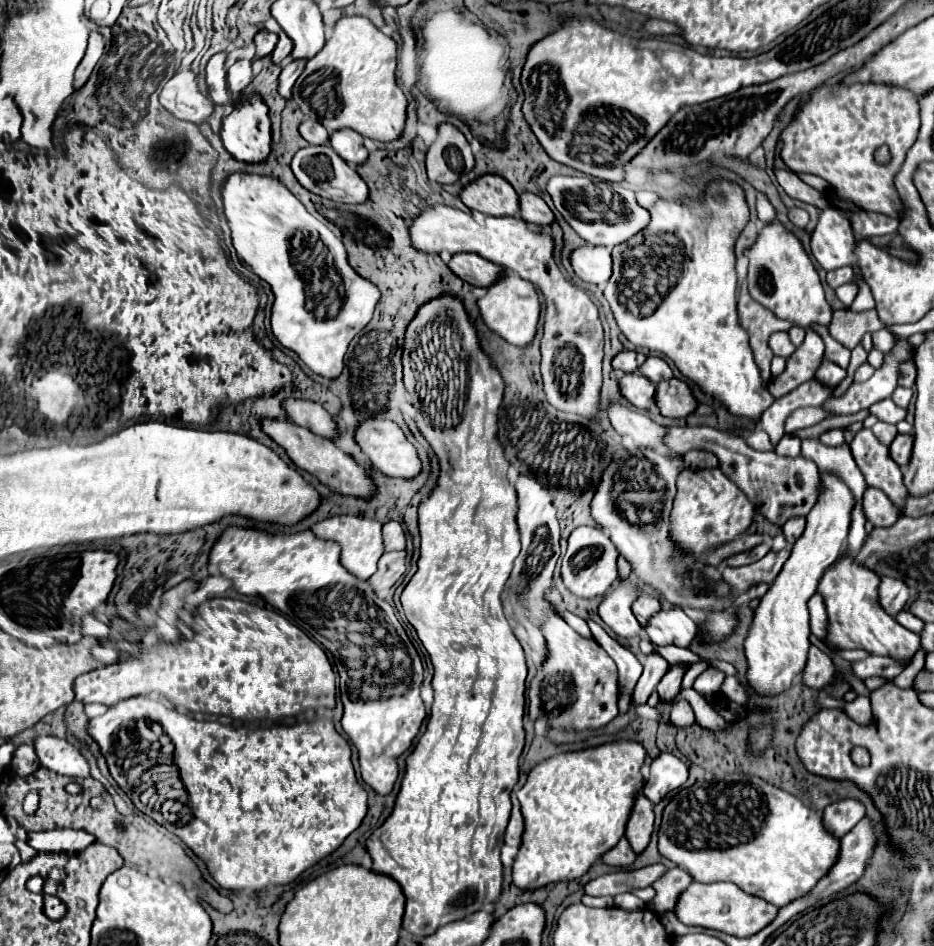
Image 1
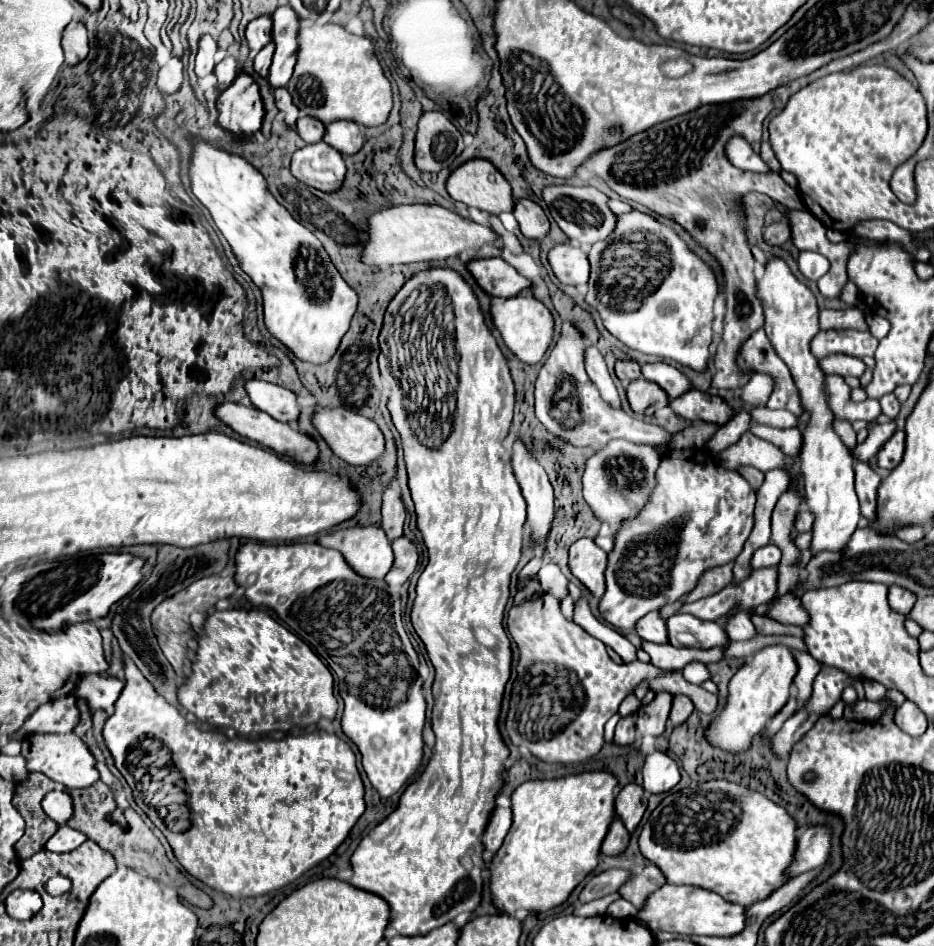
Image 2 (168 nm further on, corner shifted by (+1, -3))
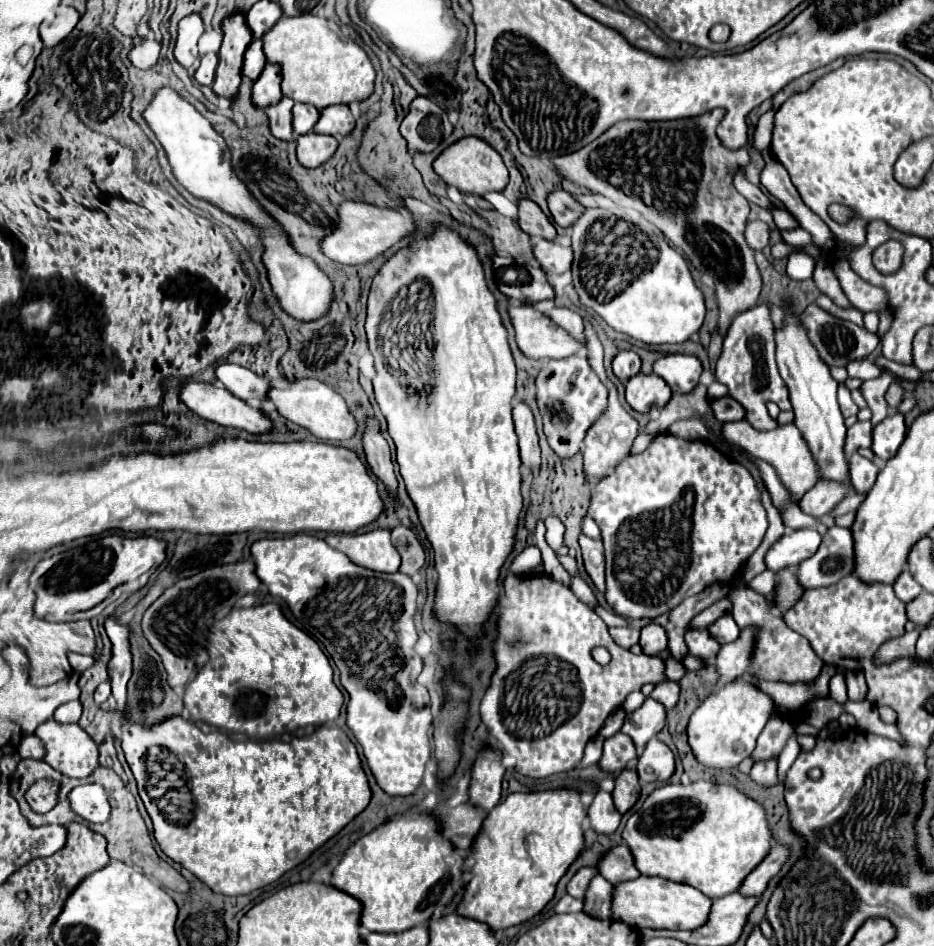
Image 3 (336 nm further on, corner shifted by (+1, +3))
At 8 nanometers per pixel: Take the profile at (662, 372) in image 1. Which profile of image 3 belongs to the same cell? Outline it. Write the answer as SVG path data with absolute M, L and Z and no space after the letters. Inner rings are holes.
M664 355L654 363L654 373L670 385L672 393L690 393L698 385L702 365L692 355Z

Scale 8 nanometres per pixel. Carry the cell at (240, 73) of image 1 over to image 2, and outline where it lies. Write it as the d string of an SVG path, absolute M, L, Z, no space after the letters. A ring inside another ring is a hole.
M226 57L224 61L216 63L216 67L214 67L214 75L218 79L218 85L216 87L220 91L224 91L234 81L234 77L238 75L238 71L240 71L240 65L232 57Z

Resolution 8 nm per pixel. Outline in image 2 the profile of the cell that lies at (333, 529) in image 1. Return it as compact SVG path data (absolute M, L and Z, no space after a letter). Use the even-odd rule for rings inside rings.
M348 527L318 535L318 543L334 547L362 577L384 579L392 569L394 555L382 527Z

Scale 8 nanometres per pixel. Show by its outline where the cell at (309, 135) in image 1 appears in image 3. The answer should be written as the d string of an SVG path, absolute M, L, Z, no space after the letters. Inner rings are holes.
M296 103L294 109L294 133L296 135L306 135L312 131L312 127L316 125L316 121L320 119L320 111L314 105L304 105L304 103Z

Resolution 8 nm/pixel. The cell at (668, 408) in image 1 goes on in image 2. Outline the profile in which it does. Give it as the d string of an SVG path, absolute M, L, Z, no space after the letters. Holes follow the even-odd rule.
M696 389L688 391L686 395L682 395L678 399L672 399L670 407L682 419L706 421L706 423L714 423L714 425L724 425L734 415L734 409L722 397L702 393Z

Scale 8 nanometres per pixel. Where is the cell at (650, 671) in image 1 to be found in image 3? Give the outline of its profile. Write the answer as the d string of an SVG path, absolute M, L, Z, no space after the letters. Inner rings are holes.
M616 733L604 741L604 755L600 759L600 767L606 771L622 769L630 759L636 759L636 745L628 735Z

